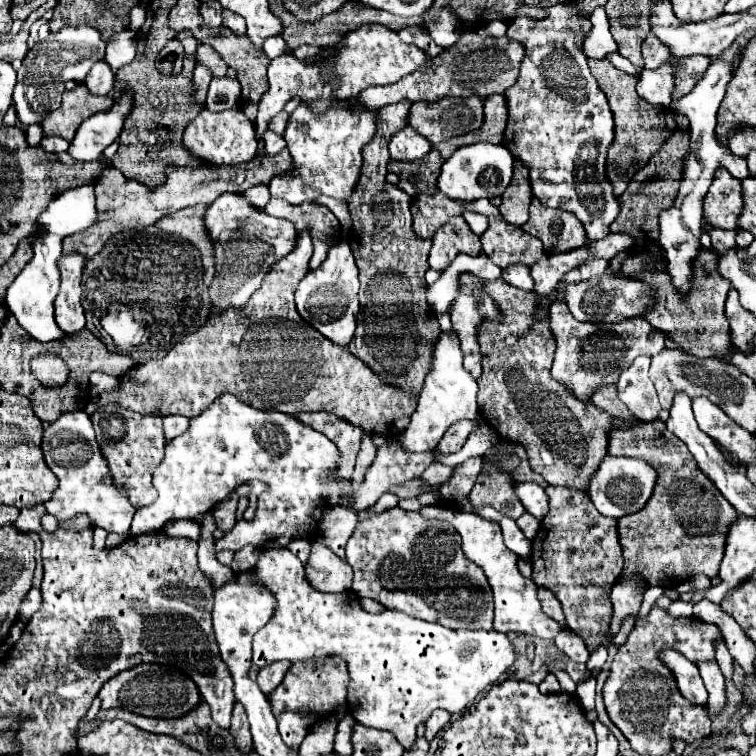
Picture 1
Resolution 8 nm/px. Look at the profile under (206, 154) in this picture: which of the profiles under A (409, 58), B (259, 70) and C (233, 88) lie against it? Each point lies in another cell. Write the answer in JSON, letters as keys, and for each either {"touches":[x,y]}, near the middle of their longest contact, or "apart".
{"A":{"touches":[255,129]},"B":{"touches":[245,113]},"C":{"touches":[219,111]}}

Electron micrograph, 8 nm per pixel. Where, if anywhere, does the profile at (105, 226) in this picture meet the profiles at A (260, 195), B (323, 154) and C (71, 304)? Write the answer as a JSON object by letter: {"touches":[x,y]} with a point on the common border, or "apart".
{"A":{"touches":[255,185]},"B":{"touches":[292,163]},"C":{"touches":[77,251]}}

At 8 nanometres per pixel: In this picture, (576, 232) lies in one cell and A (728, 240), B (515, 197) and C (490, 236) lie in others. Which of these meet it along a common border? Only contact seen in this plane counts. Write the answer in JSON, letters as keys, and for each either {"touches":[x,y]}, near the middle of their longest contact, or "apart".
{"A":"apart","B":{"touches":[528,212]},"C":{"touches":[535,236]}}

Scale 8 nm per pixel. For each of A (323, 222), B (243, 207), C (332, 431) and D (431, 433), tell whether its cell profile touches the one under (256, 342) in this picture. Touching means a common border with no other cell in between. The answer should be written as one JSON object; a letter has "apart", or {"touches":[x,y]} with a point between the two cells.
{"A":{"touches":[312,246]},"B":{"touches":[261,283]},"C":{"touches":[334,415]},"D":{"touches":[408,419]}}

